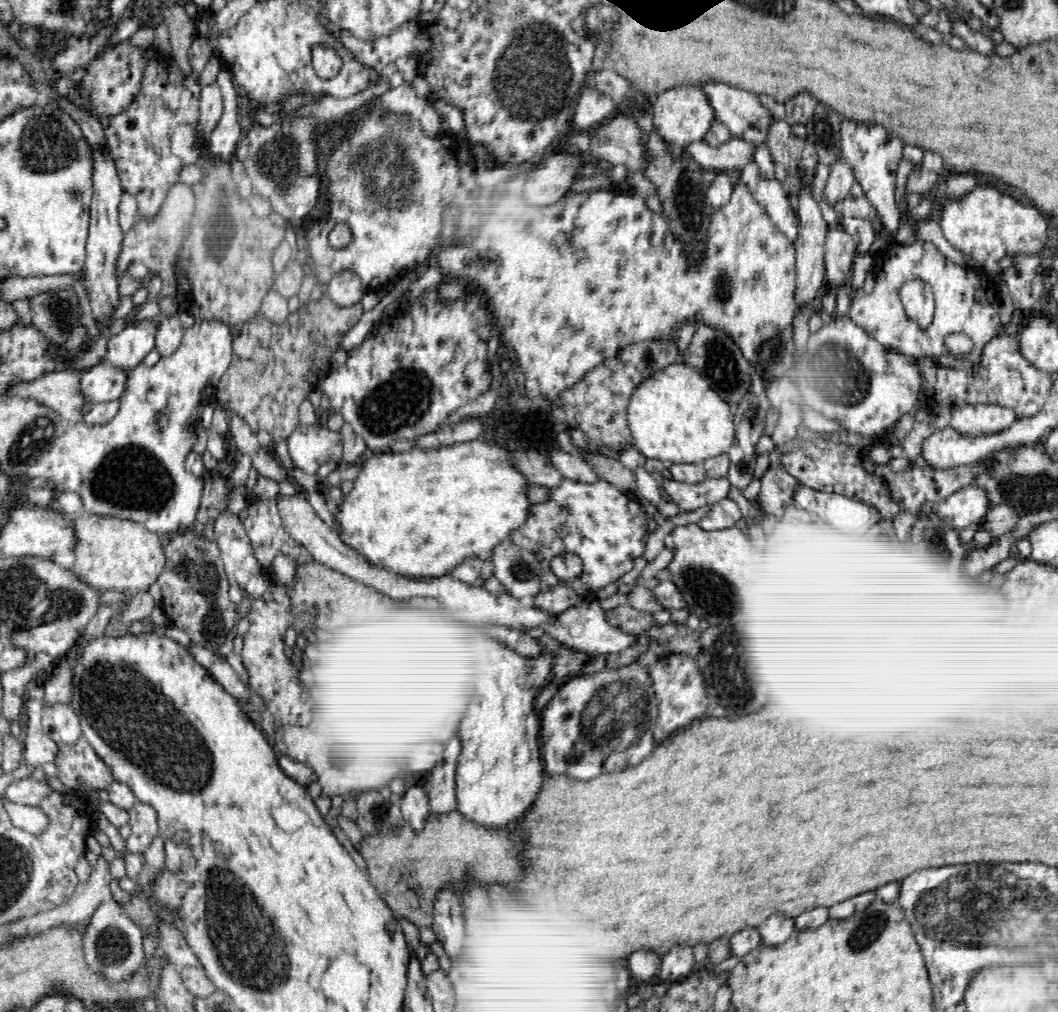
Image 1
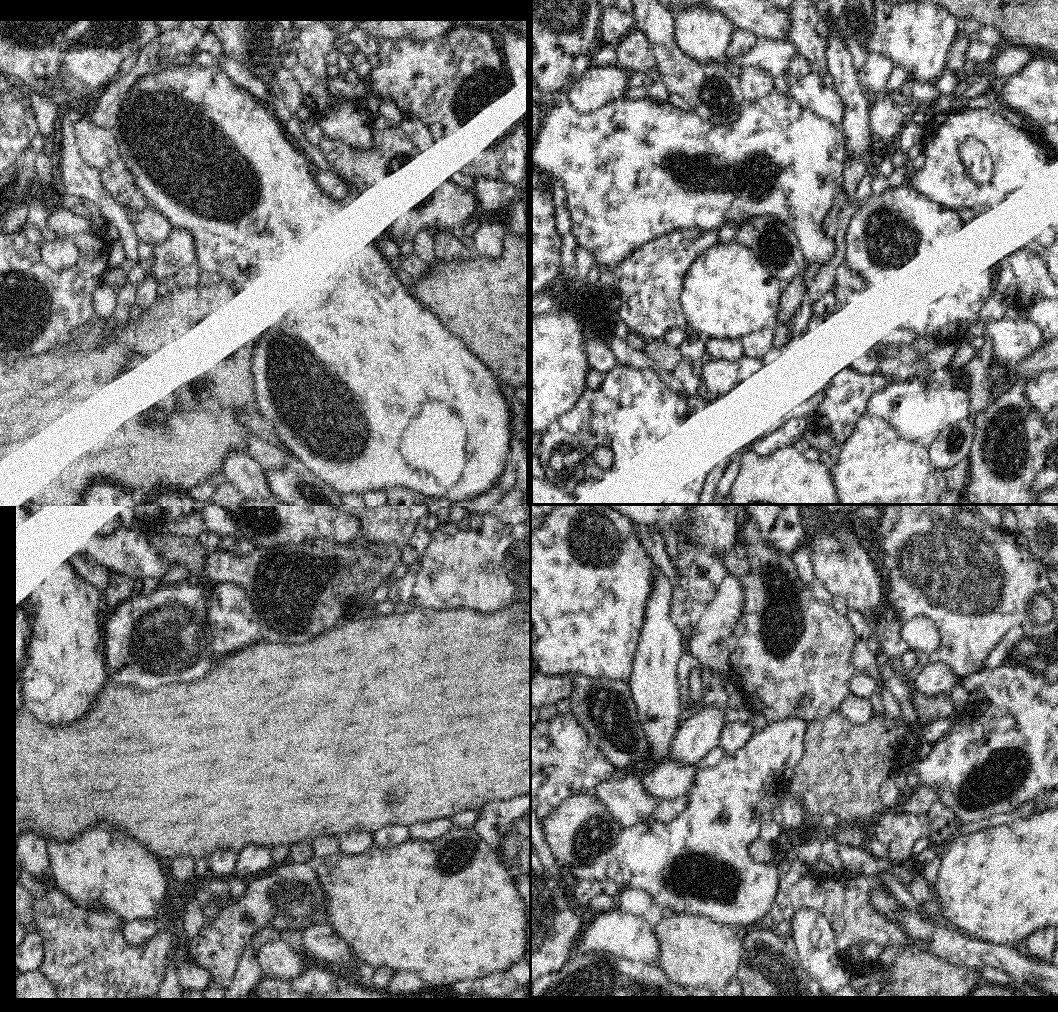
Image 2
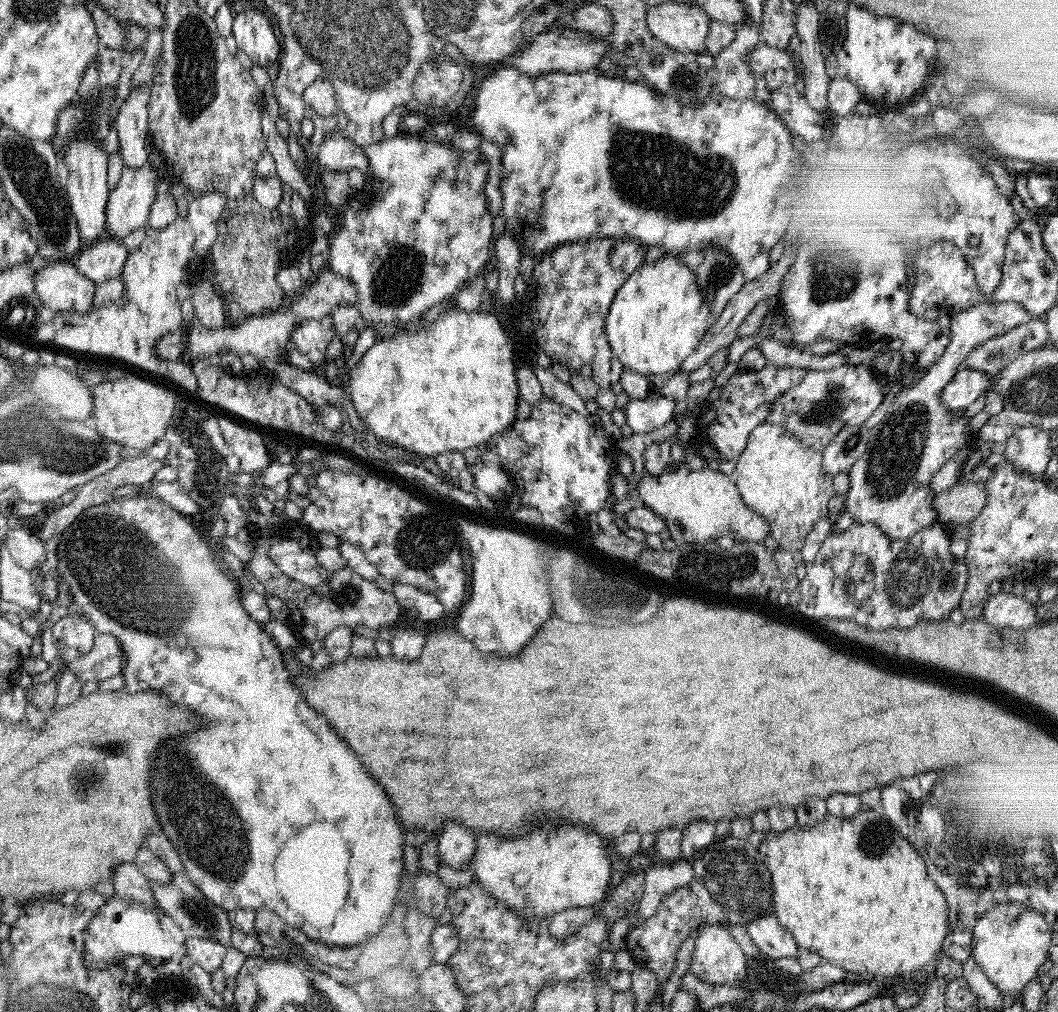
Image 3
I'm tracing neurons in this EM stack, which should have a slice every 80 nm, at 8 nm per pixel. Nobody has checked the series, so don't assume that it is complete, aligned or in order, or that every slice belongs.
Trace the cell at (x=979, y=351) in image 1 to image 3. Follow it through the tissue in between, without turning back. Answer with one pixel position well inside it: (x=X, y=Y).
(x=982, y=211)

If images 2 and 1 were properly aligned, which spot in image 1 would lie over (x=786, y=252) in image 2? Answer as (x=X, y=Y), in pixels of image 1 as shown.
(x=739, y=384)

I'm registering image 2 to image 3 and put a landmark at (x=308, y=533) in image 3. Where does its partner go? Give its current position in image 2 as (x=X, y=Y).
(x=364, y=102)

